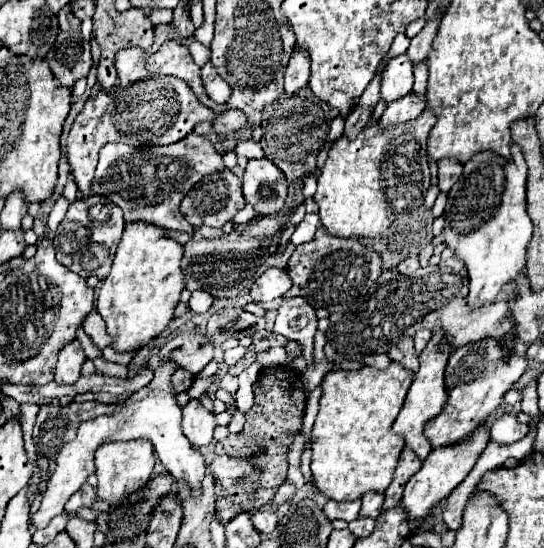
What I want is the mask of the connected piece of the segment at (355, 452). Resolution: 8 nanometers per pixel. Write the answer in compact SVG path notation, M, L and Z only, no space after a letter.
M390 362L386 370L364 366L360 370L332 370L324 376L320 412L312 428L312 478L318 492L342 502L356 500L370 490L384 492L388 488L394 476L398 456L404 448L404 440L392 430L392 424L404 404L412 378L414 374L398 362Z

